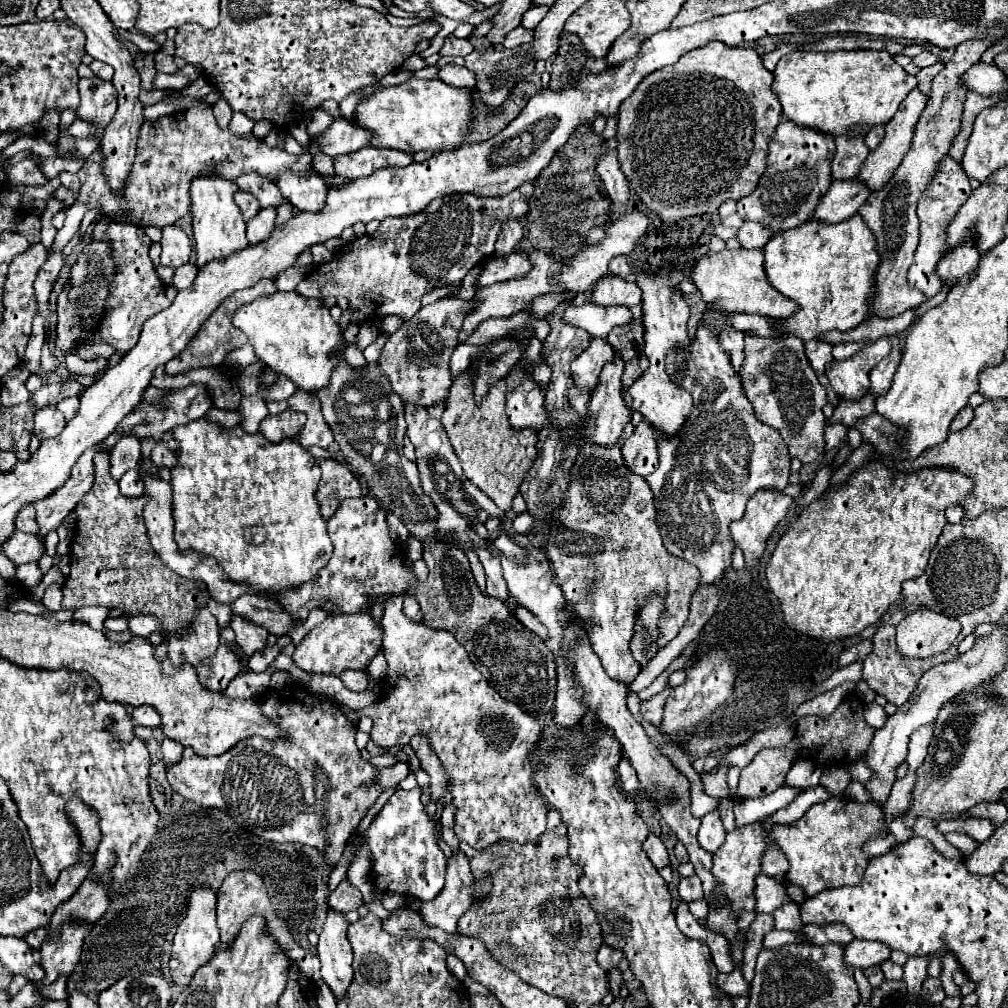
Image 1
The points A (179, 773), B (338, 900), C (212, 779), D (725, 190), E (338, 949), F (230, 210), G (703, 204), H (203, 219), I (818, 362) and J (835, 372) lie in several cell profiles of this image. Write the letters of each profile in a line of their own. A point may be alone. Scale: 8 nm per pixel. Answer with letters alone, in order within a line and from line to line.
A C
B
D G
E
F H
I
J

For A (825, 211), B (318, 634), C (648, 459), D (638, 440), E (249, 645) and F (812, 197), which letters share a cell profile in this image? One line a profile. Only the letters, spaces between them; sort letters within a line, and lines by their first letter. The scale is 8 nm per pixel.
A
B
C D
E
F

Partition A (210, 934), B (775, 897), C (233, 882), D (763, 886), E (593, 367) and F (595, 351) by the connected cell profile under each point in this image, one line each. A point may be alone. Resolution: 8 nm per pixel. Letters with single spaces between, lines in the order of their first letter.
A
B D
C
E F

